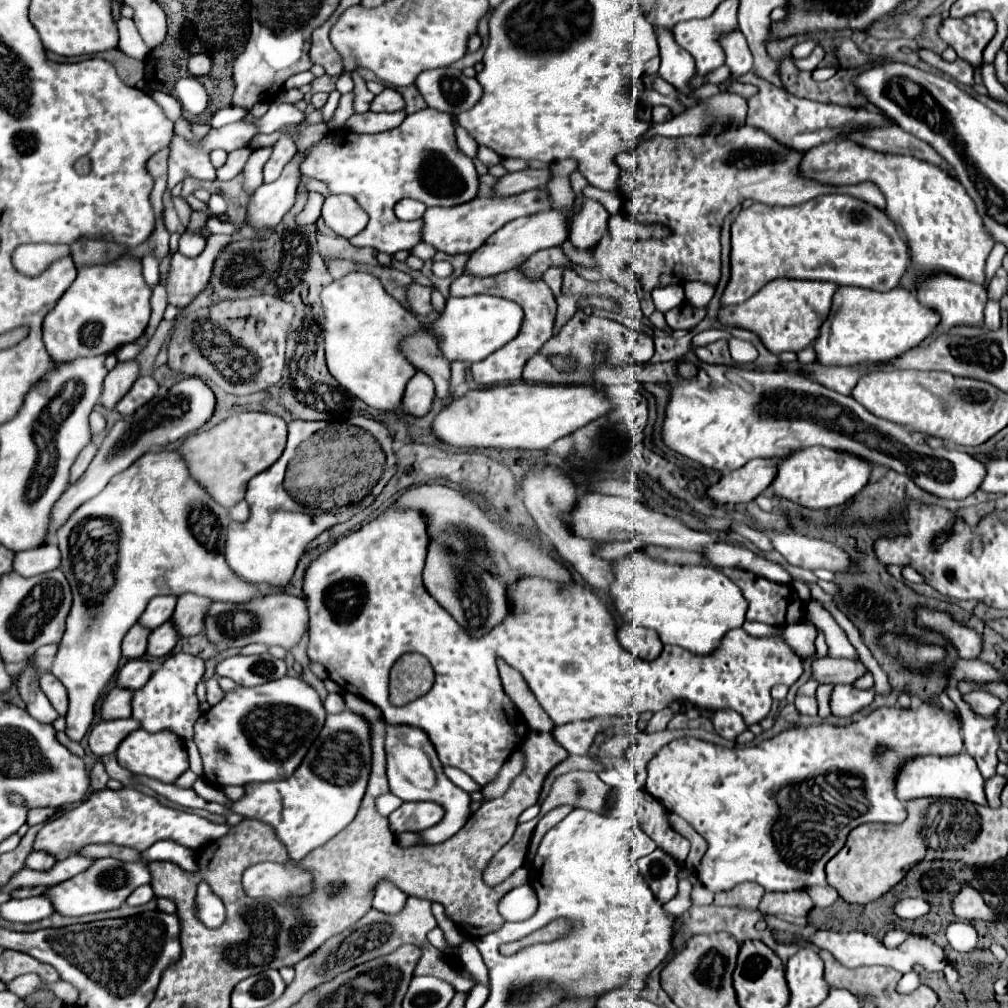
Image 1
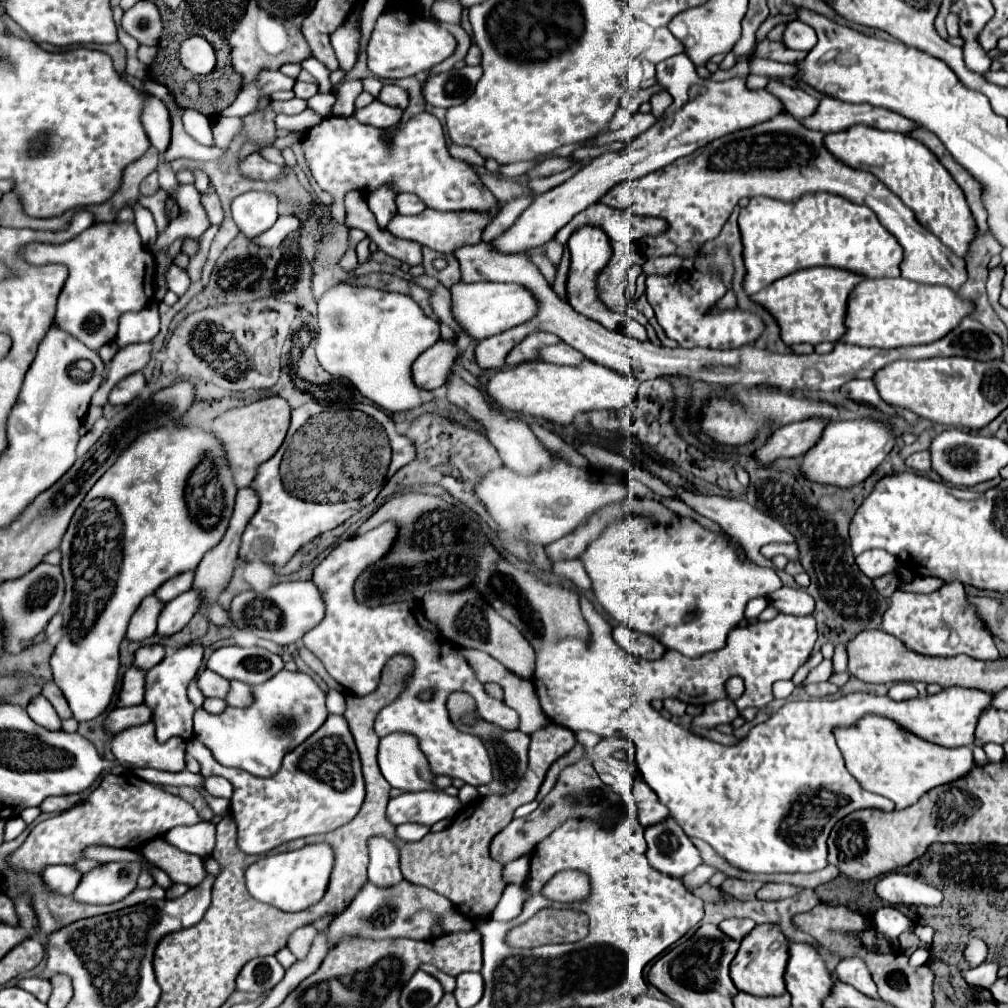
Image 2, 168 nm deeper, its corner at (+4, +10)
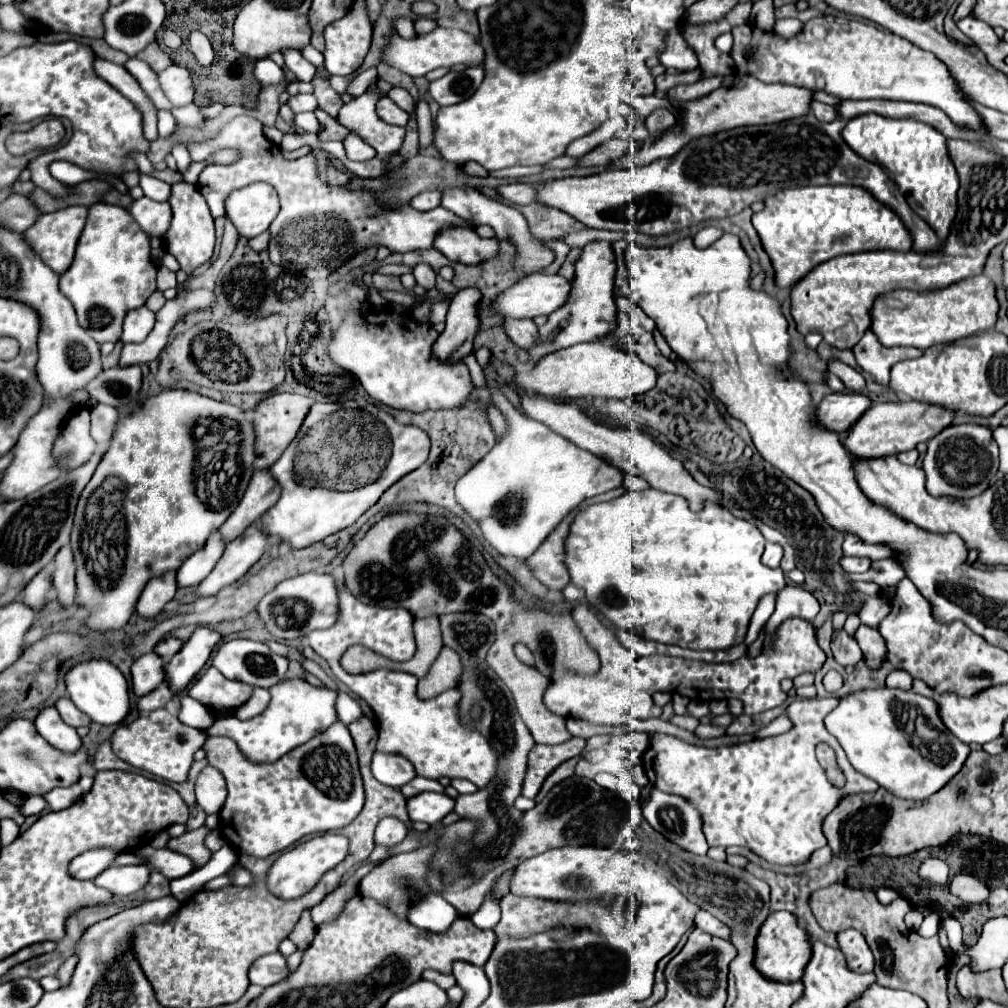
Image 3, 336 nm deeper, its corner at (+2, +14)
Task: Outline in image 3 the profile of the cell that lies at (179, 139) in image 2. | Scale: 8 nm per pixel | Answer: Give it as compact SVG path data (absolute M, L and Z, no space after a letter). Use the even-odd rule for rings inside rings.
M159 110L157 118L159 118L159 136L169 138L177 130L177 120L169 110Z

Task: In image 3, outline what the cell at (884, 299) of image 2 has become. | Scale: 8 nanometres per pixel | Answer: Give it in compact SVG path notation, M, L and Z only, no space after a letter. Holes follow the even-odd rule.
M971 276L937 290L893 290L879 294L871 308L871 332L883 346L915 346L929 348L959 338L985 332L997 320L999 304L995 300L995 284L987 276Z

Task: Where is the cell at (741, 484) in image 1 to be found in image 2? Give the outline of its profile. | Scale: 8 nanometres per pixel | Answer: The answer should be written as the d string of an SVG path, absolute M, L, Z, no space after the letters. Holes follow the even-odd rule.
M807 418L795 424L787 424L779 428L761 450L757 450L757 458L761 462L771 462L781 456L801 456L813 448L815 442L819 442L819 432L823 432L829 422L831 420L823 418Z

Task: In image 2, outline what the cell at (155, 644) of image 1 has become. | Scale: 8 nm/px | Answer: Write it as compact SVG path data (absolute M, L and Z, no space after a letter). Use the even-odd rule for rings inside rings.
M189 590L177 596L175 600L167 602L159 616L157 634L169 636L169 634L179 632L183 626L189 624L189 620L193 618L193 614L199 610L201 604L203 604L203 596L199 590Z

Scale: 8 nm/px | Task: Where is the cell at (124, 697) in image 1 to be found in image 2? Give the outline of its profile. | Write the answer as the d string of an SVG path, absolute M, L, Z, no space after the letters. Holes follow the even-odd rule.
M131 666L123 676L123 686L117 706L135 706L145 700L145 672L137 666Z

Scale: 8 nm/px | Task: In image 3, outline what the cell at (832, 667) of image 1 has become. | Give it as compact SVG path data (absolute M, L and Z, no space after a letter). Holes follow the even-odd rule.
M861 624L855 632L855 640L863 652L863 662L867 664L867 668L879 670L887 658L887 646L883 636L875 628Z

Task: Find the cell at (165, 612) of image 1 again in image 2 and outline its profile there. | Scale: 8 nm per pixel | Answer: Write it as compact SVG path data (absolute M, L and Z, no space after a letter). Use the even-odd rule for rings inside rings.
M191 570L191 572L183 572L183 574L167 580L161 588L157 588L155 596L157 596L161 602L169 602L169 600L177 598L179 594L183 594L183 592L187 592L187 590L193 588L193 576L195 576L195 574L193 574L193 570Z

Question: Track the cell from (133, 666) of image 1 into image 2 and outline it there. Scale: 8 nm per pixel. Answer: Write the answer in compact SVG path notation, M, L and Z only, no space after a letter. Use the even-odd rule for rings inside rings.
M153 644L153 646L143 646L135 652L135 666L141 670L151 670L153 666L157 666L165 656L165 648L161 644Z

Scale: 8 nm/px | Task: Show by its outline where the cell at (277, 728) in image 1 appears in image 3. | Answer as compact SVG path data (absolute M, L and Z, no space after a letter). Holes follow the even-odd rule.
M293 678L293 680L281 680L279 684L271 686L269 692L271 692L271 702L259 716L253 716L249 720L239 720L237 716L217 718L205 730L205 734L227 736L237 744L239 752L251 762L271 764L281 756L285 756L289 750L311 740L317 732L323 732L337 720L337 714L335 714L337 692L325 686L317 688L301 678Z

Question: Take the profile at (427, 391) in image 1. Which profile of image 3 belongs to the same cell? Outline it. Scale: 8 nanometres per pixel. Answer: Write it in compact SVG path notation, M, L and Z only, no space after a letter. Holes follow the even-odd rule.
M459 290L447 312L447 326L433 344L433 356L443 362L463 362L473 352L473 338L477 334L477 302L481 300L479 290Z

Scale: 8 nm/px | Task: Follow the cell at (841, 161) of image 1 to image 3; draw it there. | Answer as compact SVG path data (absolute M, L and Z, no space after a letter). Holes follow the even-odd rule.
M865 114L849 120L841 136L855 154L885 168L887 176L899 186L907 204L935 230L939 240L947 240L957 216L959 178L953 162L949 160L945 136L915 120L889 120L877 114Z

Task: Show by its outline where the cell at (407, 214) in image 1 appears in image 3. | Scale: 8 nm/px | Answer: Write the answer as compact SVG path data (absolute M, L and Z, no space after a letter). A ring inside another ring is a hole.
M429 190L429 192L421 192L415 198L411 198L409 202L415 210L431 210L437 208L441 204L441 194L437 190Z

